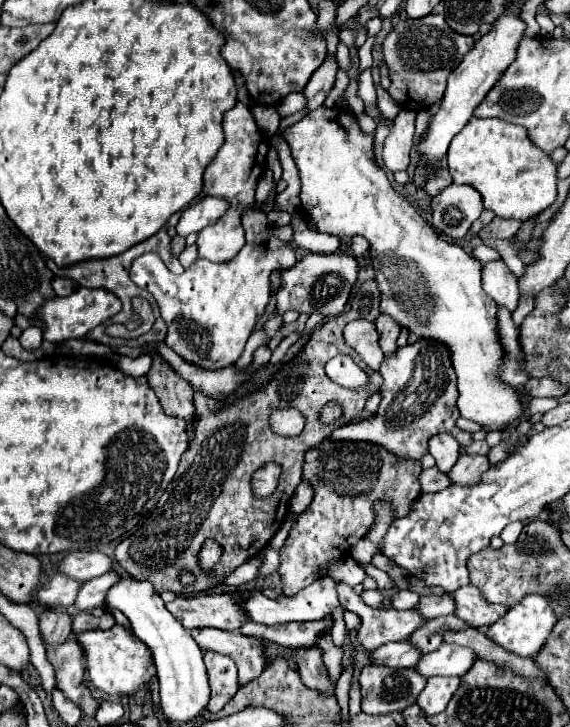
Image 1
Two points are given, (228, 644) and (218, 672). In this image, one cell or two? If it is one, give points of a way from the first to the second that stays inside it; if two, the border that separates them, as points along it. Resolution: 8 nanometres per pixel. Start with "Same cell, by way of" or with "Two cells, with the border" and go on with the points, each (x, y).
Two cells, with the border (204, 652), (212, 651), (231, 657), (238, 667), (240, 686)

